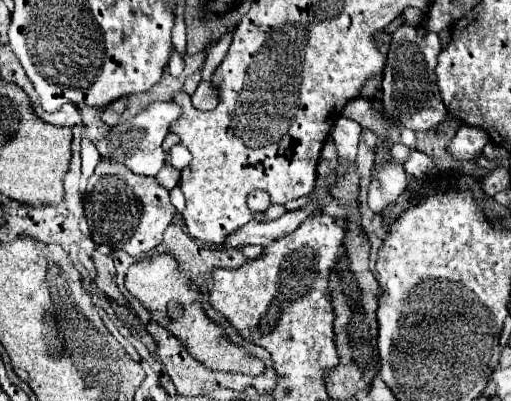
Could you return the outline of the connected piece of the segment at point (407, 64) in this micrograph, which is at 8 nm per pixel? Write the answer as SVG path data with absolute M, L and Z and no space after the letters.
M401 25L389 43L387 65L383 69L383 113L389 119L397 119L405 129L427 131L439 125L447 117L447 107L443 105L435 65L441 43L437 33L431 33L423 27Z

